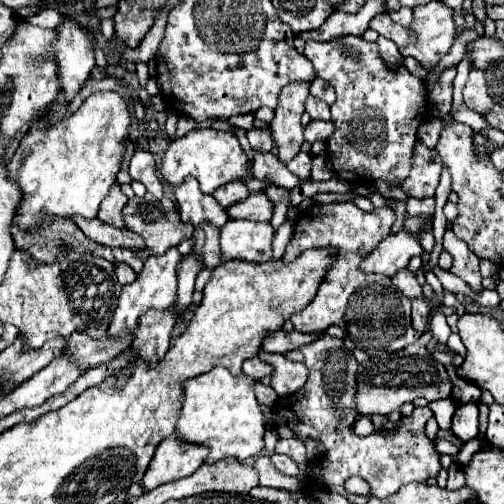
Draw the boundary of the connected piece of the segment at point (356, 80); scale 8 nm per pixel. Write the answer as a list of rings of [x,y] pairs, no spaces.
[[[347,35],[341,39],[333,39],[333,43],[305,43],[305,57],[313,63],[317,77],[327,79],[337,91],[337,101],[331,107],[335,133],[327,139],[327,155],[333,163],[335,175],[349,183],[367,183],[381,179],[391,187],[401,185],[411,169],[411,155],[417,143],[421,117],[425,119],[427,115],[423,81],[413,77],[405,67],[389,69],[377,53],[377,43],[369,43],[363,37]]]

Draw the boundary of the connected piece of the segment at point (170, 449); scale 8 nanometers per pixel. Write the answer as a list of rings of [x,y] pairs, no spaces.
[[[171,435],[169,439],[159,443],[155,457],[149,463],[149,469],[141,479],[141,487],[143,491],[153,491],[155,487],[167,481],[187,477],[193,471],[197,471],[197,467],[203,465],[203,461],[205,461],[205,447],[181,445],[177,441],[177,435]]]

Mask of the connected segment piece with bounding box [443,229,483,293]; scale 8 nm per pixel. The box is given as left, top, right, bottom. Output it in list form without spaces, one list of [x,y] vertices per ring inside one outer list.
[[[447,229],[447,231],[445,231],[445,237],[443,237],[443,249],[449,251],[451,257],[453,257],[451,271],[453,271],[457,277],[461,277],[461,279],[471,287],[471,291],[481,293],[481,291],[483,291],[483,285],[481,285],[483,277],[481,277],[481,273],[479,273],[479,259],[477,259],[473,253],[469,253],[467,243],[459,241],[459,239],[453,235],[453,231]]]

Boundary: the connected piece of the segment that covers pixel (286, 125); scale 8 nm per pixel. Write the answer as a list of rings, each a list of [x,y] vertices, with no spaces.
[[[299,81],[289,83],[281,89],[279,105],[275,109],[275,119],[271,121],[273,139],[277,143],[277,159],[285,165],[289,163],[303,145],[303,125],[301,115],[305,111],[305,99],[309,97],[311,83]]]

